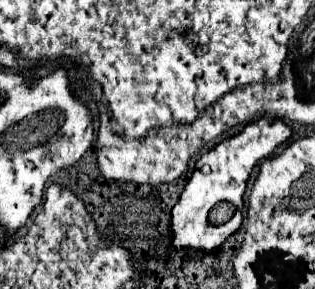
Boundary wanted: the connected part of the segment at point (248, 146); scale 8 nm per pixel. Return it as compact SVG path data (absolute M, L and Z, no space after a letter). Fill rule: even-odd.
M260 118L256 122L250 122L242 134L236 134L232 138L222 140L214 150L210 150L208 154L202 154L202 158L198 160L198 168L200 166L210 166L210 174L196 170L192 174L192 178L188 180L178 204L172 208L172 236L174 236L174 246L176 248L194 248L194 250L204 250L204 252L212 252L216 250L228 236L232 236L240 226L242 226L242 198L246 192L246 182L250 178L252 168L262 160L268 158L276 146L280 146L282 142L286 142L290 138L292 130L278 118ZM228 200L232 202L238 210L232 216L232 220L228 220L226 224L220 226L212 226L208 222L208 212L212 210L214 204Z

